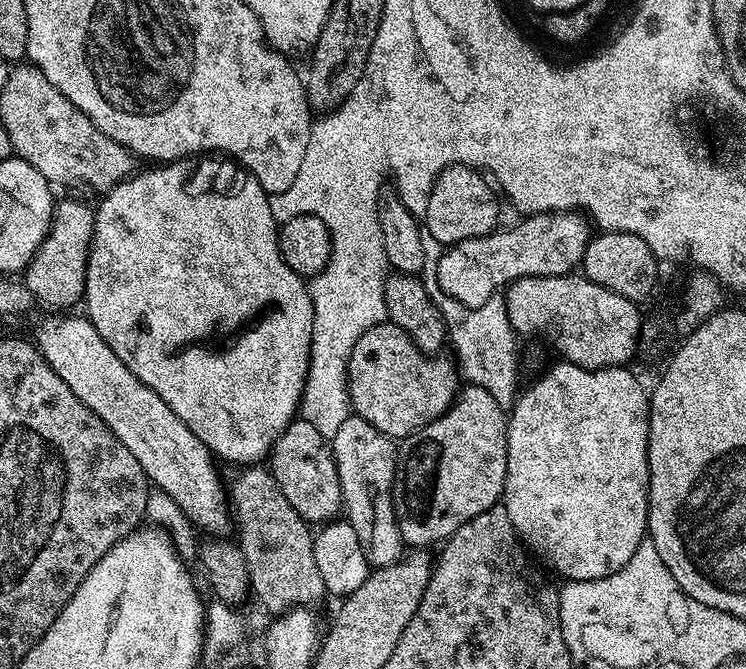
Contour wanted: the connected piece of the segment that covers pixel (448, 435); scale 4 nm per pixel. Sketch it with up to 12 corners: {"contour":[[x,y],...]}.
{"contour":[[482,386],[399,441],[392,501],[424,550],[501,503],[508,416]]}

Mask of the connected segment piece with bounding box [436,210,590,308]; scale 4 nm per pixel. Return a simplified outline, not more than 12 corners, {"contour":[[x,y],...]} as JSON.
{"contour":[[537,212],[445,247],[440,289],[477,308],[583,265],[590,220]]}

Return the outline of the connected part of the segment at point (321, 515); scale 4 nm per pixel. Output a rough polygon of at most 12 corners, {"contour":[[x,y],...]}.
{"contour":[[303,418],[276,439],[270,471],[309,525],[341,511],[329,437]]}

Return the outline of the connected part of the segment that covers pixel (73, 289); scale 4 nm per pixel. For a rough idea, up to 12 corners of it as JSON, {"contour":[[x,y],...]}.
{"contour":[[61,199],[22,273],[33,301],[84,299],[93,205]]}

